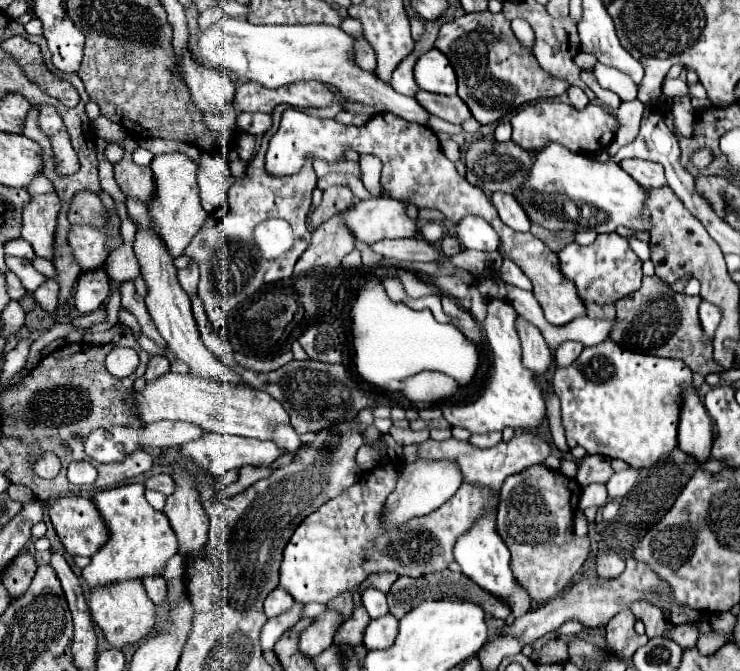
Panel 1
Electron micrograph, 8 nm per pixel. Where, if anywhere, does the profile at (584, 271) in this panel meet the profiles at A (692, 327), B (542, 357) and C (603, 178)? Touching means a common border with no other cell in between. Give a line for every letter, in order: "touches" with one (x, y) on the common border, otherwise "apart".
A: touches (632, 292)
B: apart
C: touches (607, 232)

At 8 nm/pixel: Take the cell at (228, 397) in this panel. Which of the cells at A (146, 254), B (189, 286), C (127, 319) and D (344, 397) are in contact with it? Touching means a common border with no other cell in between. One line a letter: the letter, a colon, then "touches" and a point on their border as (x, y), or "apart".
A: touches (215, 380)
B: apart
C: apart
D: touches (273, 398)

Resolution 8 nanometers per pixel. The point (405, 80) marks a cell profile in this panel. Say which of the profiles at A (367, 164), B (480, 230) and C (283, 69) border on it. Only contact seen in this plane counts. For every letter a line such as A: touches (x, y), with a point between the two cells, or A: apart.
A: apart
B: apart
C: touches (399, 92)

